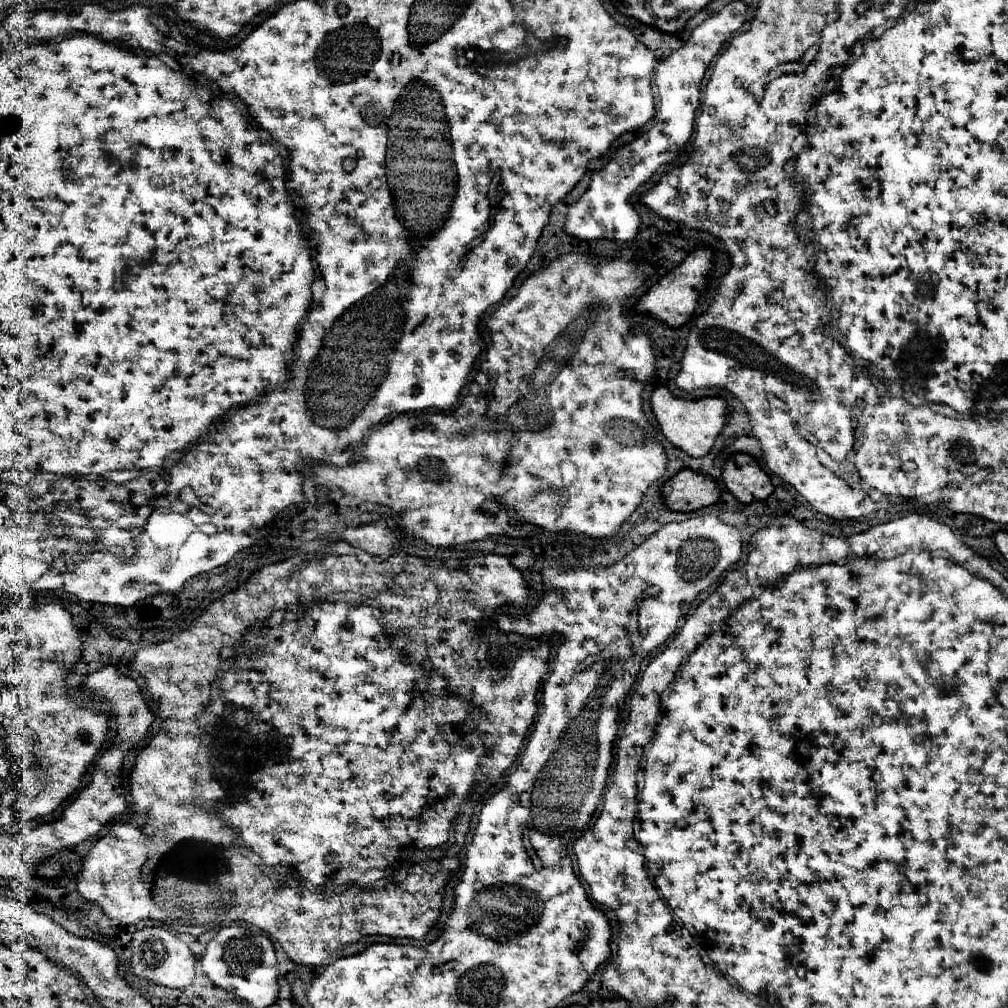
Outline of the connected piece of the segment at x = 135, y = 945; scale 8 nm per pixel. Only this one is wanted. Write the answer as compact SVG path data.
M148 926L134 932L132 938L132 970L136 976L158 982L168 988L188 988L196 976L196 958L190 948L162 926Z

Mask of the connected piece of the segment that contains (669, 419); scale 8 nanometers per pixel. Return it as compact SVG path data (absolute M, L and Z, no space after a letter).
M660 386L652 392L652 410L660 422L660 428L664 436L680 450L684 450L688 456L706 456L710 448L714 446L718 434L728 422L728 404L724 398L708 396L700 400L686 400L674 396L666 386Z

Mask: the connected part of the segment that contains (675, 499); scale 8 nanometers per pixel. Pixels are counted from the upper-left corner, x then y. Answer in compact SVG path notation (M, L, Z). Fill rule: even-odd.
M680 470L664 486L666 506L676 512L694 512L704 506L712 506L720 498L718 484L704 474L694 470Z

